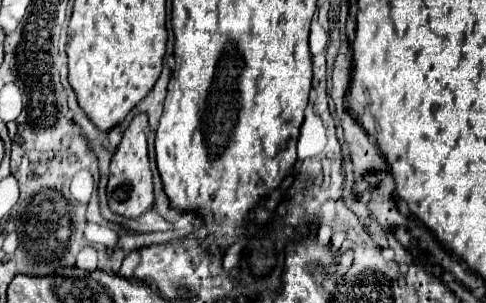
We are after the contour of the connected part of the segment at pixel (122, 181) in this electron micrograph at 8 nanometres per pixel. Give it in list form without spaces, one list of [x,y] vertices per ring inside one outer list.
[[[140,113],[130,121],[130,127],[124,131],[122,143],[118,145],[112,165],[110,165],[110,181],[108,181],[108,205],[114,213],[124,217],[138,217],[148,211],[154,203],[154,185],[152,185],[152,171],[148,159],[148,145],[146,145],[146,129],[148,129],[148,115]]]

